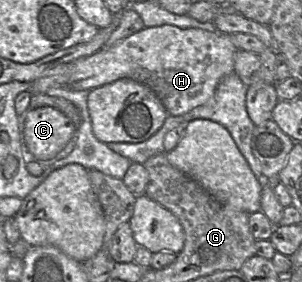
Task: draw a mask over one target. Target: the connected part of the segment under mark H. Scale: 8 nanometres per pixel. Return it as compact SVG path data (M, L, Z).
M174 25L145 27L111 48L75 60L70 64L70 77L66 86L74 91L92 90L119 79L132 79L147 85L154 91L171 116L183 115L205 104L214 94L219 82L234 72L234 56L237 48L231 34L211 32L200 28L182 29Z

